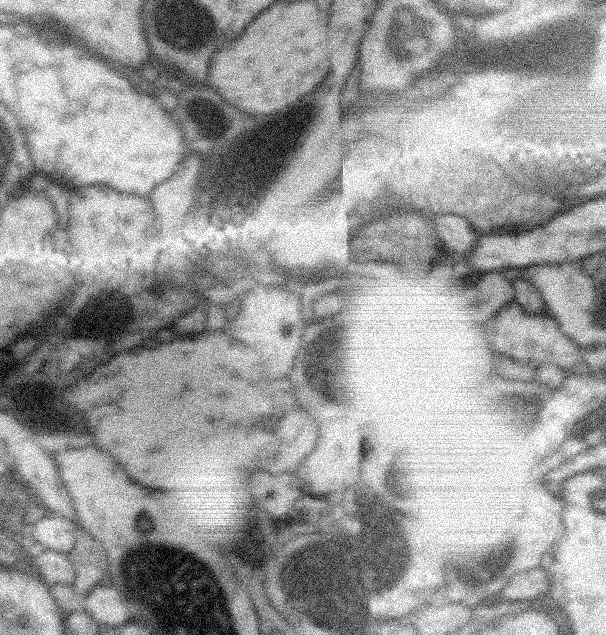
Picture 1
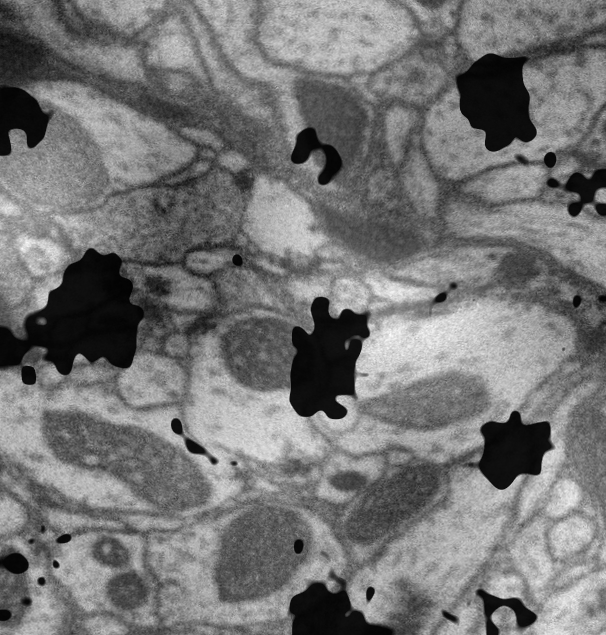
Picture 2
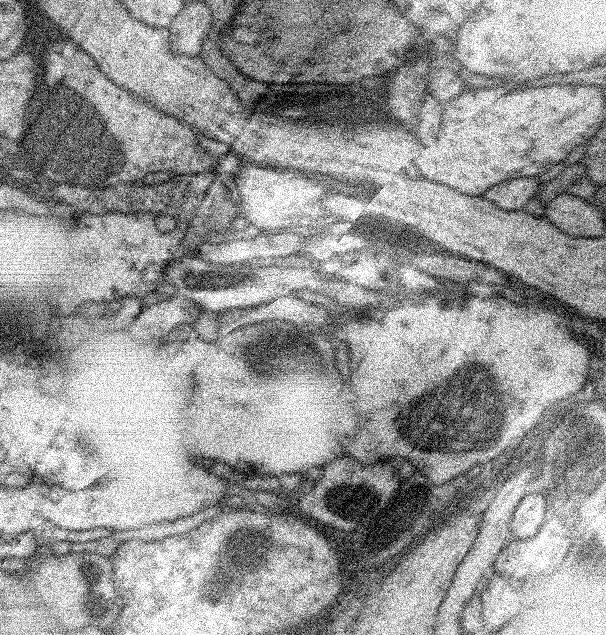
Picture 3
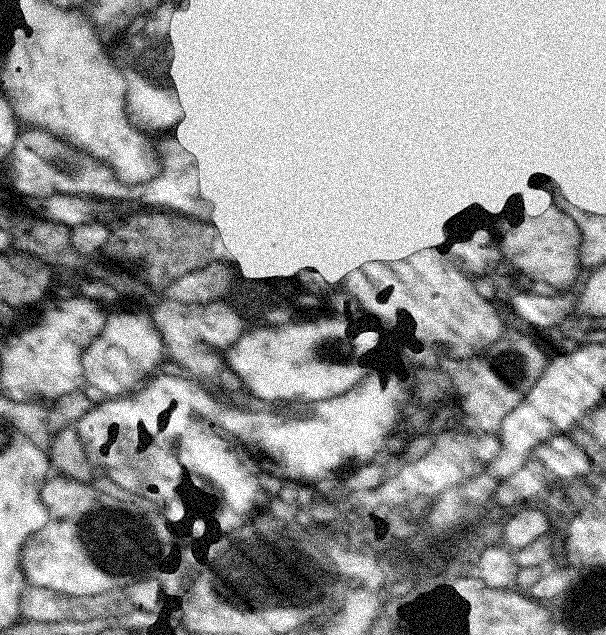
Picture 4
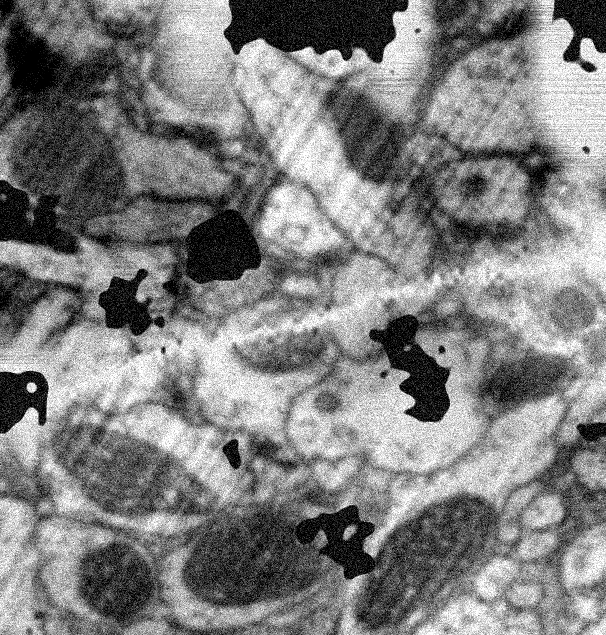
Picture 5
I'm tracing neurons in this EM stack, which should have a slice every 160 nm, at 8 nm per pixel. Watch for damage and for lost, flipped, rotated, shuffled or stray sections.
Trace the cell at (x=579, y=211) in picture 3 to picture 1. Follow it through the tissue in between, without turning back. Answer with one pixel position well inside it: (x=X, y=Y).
(x=21, y=228)

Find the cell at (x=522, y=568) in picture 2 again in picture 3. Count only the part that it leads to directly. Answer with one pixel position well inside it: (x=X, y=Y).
(x=499, y=604)

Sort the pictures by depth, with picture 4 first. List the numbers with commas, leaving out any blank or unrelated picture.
4, 5, 1, 2, 3

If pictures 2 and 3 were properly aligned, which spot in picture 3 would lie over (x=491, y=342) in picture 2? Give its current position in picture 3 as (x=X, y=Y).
(x=492, y=361)

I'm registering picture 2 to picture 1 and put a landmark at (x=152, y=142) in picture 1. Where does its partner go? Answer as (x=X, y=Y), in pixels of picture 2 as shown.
(x=450, y=115)

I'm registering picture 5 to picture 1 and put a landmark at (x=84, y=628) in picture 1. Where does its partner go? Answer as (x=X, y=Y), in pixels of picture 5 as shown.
(x=513, y=607)

